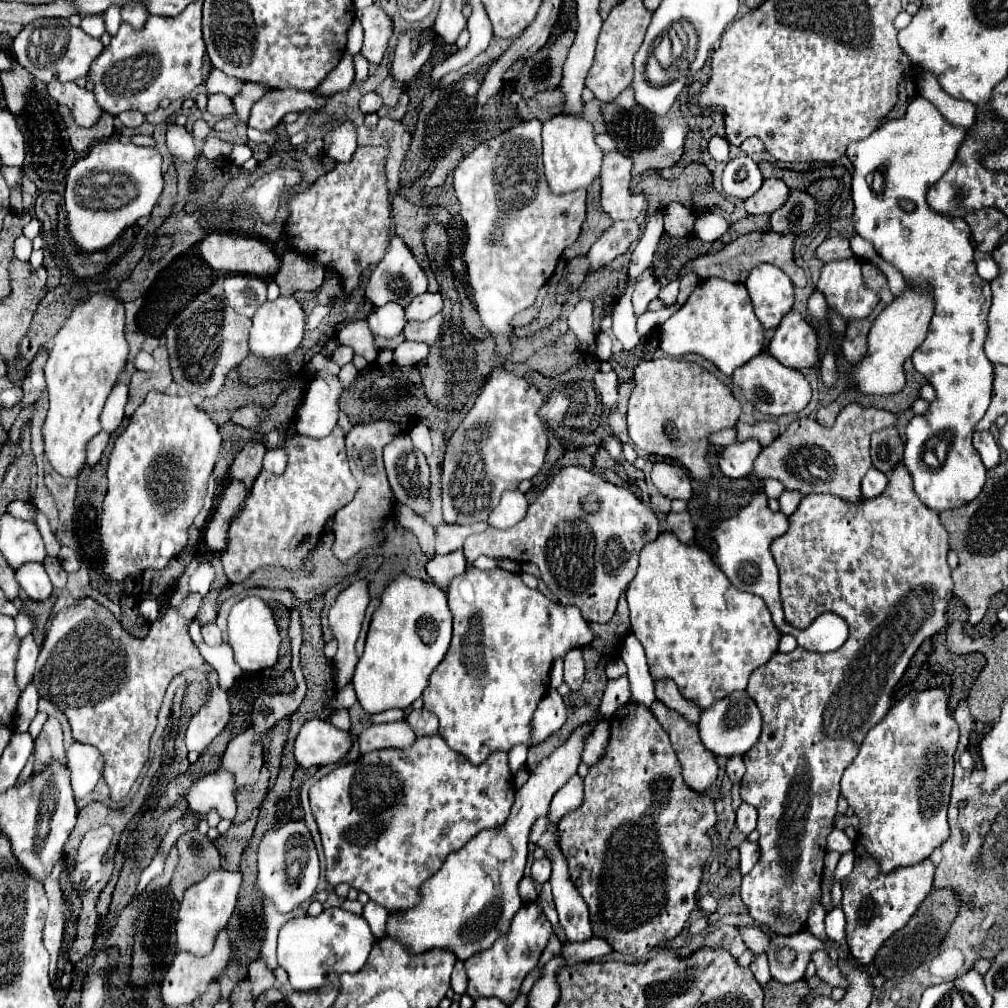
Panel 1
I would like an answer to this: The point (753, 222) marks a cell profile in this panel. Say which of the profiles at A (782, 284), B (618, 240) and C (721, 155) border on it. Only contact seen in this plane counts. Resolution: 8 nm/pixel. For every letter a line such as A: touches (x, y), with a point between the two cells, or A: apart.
A: apart
B: apart
C: apart

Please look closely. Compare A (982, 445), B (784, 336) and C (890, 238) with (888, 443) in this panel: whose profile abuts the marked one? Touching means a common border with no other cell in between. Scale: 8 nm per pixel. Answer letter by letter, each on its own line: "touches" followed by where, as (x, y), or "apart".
A: apart
B: apart
C: touches (903, 449)

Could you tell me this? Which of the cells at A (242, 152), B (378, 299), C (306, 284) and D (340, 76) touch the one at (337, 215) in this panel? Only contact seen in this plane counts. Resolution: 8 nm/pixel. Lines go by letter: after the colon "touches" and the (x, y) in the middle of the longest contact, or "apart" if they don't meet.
A: apart
B: touches (383, 253)
C: touches (310, 258)
D: apart

